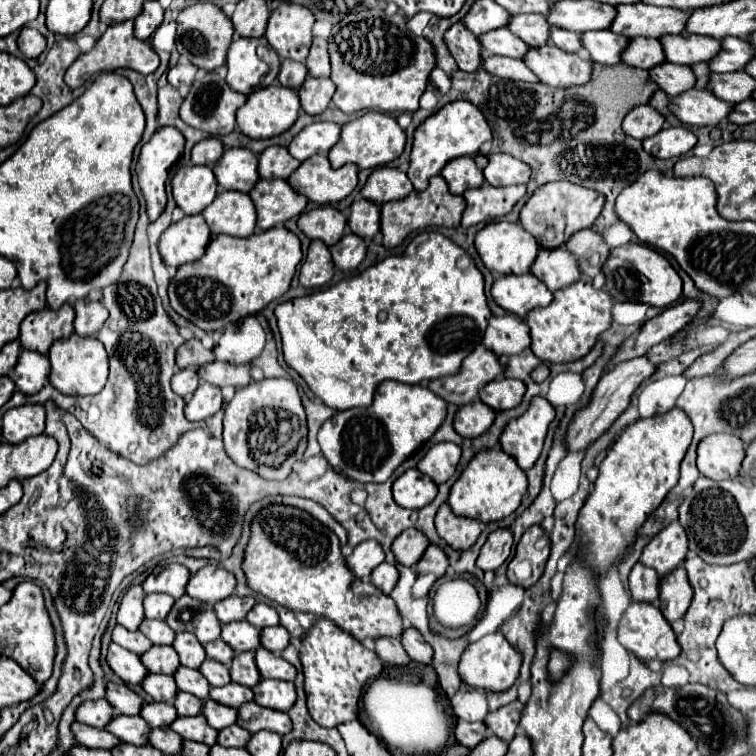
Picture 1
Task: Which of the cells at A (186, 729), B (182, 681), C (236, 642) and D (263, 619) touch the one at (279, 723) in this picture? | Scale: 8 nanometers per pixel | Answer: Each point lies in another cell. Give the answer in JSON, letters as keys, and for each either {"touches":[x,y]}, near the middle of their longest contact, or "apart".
{"A":"apart","B":"apart","C":"apart","D":"apart"}

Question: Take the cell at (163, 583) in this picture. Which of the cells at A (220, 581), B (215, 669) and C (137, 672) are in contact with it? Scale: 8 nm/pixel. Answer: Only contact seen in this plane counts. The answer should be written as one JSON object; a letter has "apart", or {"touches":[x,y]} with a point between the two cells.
{"A":{"touches":[186,583]},"B":"apart","C":"apart"}

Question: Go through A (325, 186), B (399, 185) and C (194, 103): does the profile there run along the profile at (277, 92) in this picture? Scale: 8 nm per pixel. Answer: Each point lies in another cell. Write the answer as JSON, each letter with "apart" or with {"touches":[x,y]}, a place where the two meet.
{"A":"apart","B":"apart","C":{"touches":[237,112]}}

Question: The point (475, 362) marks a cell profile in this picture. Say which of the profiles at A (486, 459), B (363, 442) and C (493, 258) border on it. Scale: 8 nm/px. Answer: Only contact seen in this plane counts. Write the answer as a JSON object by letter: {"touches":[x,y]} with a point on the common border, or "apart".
{"A":"apart","B":{"touches":[436,393]},"C":"apart"}

